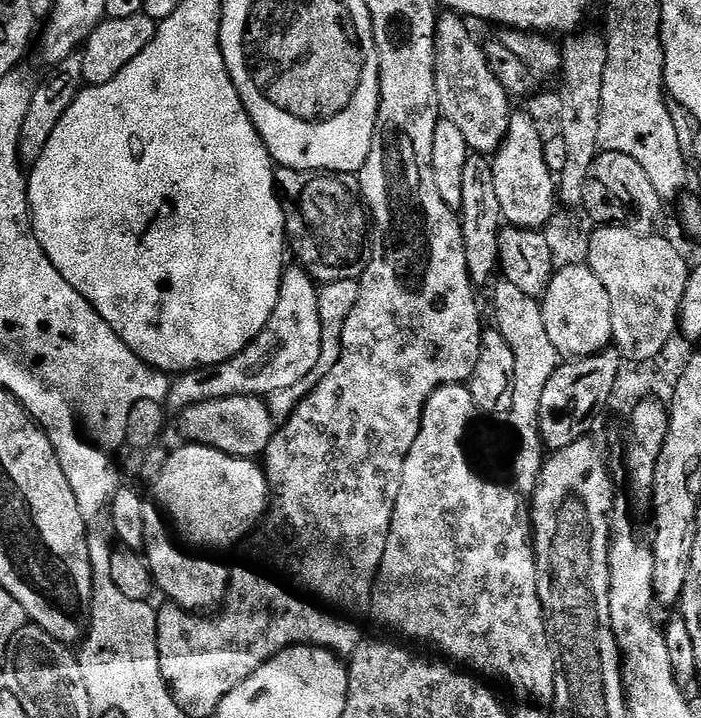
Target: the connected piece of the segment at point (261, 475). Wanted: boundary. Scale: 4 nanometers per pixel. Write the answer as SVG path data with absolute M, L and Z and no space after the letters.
M181 443L181 448L169 451L169 462L162 478L150 485L144 501L146 538L142 549L152 572L155 587L169 596L171 603L193 614L216 610L228 594L229 565L224 565L224 552L228 552L256 523L265 519L270 507L268 475L255 459L231 456L205 444Z

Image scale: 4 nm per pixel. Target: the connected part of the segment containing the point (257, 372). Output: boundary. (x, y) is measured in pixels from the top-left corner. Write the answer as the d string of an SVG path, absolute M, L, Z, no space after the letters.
M303 266L285 267L284 276L280 280L280 297L276 303L274 314L270 322L234 358L230 358L221 364L212 364L209 368L193 368L190 372L179 373L172 380L172 389L168 392L166 401L169 409L183 410L189 408L192 404L201 404L211 400L221 400L227 396L259 396L267 397L269 392L274 390L286 390L286 386L294 386L294 382L302 382L310 370L318 363L318 354L322 354L322 318L318 310L318 294L320 288L317 281L313 280L308 269Z

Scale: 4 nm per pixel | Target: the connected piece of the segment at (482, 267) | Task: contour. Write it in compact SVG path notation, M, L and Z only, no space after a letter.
M479 154L469 155L466 162L466 178L462 178L462 202L458 210L460 229L464 235L466 264L473 285L491 285L492 275L497 275L500 266L500 233L502 217L497 191L494 188L493 161Z

